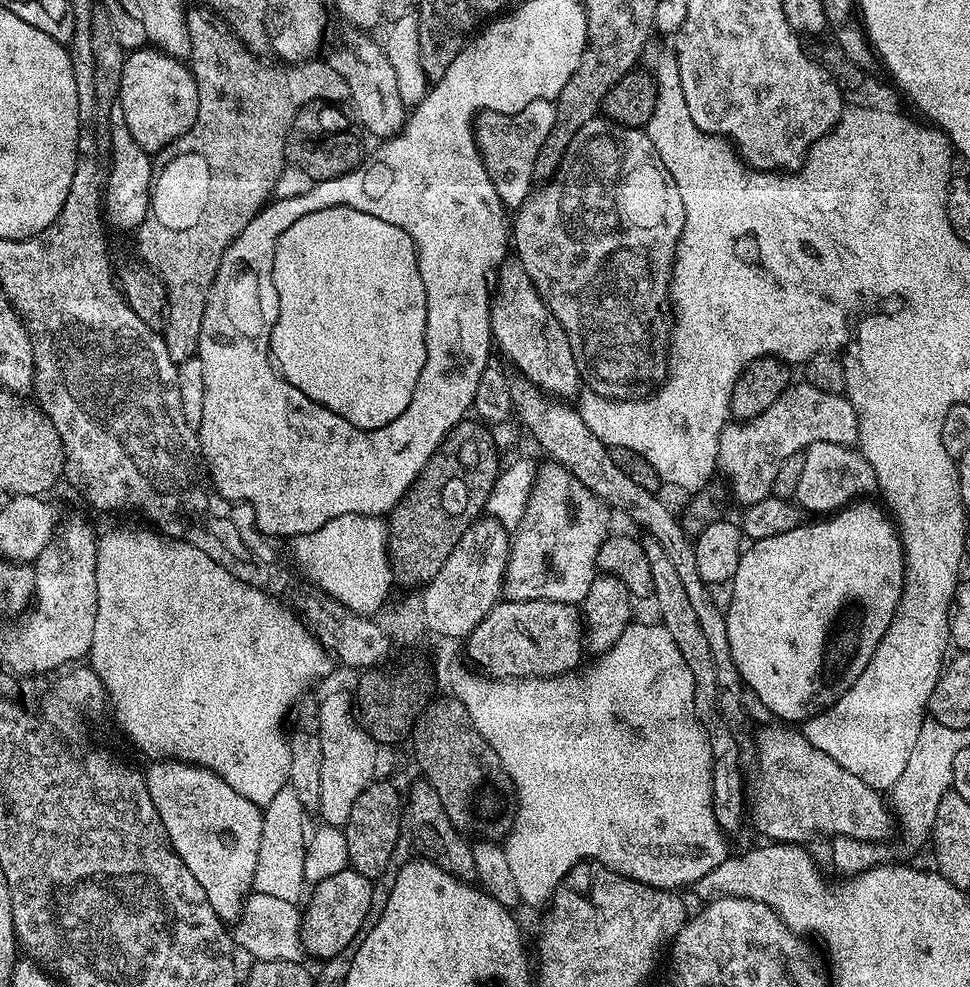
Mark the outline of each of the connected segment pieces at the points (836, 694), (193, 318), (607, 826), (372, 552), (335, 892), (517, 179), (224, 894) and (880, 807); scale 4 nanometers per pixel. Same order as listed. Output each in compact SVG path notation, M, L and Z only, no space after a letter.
M853 502L827 518L813 519L816 520L813 524L804 522L794 530L786 530L786 534L774 534L774 538L753 540L741 551L738 570L730 581L732 597L729 598L728 608L726 604L724 612L726 638L730 638L730 654L734 658L734 666L738 666L738 674L747 691L749 688L774 715L781 716L784 719L781 721L807 721L824 709L832 707L837 698L844 696L846 690L850 690L850 686L862 674L862 670L866 670L874 650L878 650L878 642L882 642L894 618L896 607L900 604L900 595L904 589L904 545L893 517L879 503L868 503L872 502Z
M207 6L189 7L184 22L192 47L190 67L198 86L198 114L190 130L168 145L164 165L161 168L159 165L155 173L150 216L153 221L156 219L156 224L145 222L134 232L136 252L140 255L137 257L163 280L168 291L168 314L162 335L176 365L197 355L202 318L220 259L273 195L280 172L286 166L284 144L288 140L290 122L305 104L342 104L349 96L346 78L323 59L304 58L296 62L300 64L267 64L259 60L256 52L245 46L228 23Z
M633 622L626 630L622 630L622 638L614 642L612 649L597 660L600 661L589 670L584 681L580 681L576 677L578 675L572 674L555 678L488 678L483 684L482 681L475 680L469 669L463 666L450 691L455 699L464 703L472 725L476 727L478 734L482 734L494 754L498 754L506 774L516 788L516 820L512 823L502 847L524 904L544 900L544 896L552 890L553 884L564 874L564 870L580 856L596 856L606 864L628 872L628 875L638 876L652 888L681 890L687 884L688 887L696 885L702 877L710 874L710 870L717 868L730 852L724 845L726 836L720 831L712 809L712 755L706 730L702 730L694 714L694 674L690 674L690 666L686 666L686 658L682 658L682 650L678 650L674 638L670 638L664 625L659 622Z
M381 517L330 518L326 526L318 526L316 532L302 534L291 544L293 558L324 595L339 598L352 612L376 614L381 611L380 596L387 594L390 585L388 526Z
M349 866L334 874L334 878L326 878L311 889L312 897L308 905L303 905L300 922L300 937L309 957L317 956L317 961L323 962L334 958L354 942L354 936L361 930L370 909L372 885L373 881Z
M535 100L530 102L521 112L482 112L474 121L474 144L480 147L482 166L490 174L494 182L494 190L498 190L498 198L509 210L519 209L520 205L534 191L534 158L538 158L538 150L542 142L546 142L546 134L554 127L556 106L551 100Z
M160 758L149 764L152 765L146 768L144 781L148 787L150 798L154 802L154 810L158 810L158 814L162 818L162 826L166 830L168 841L172 844L172 849L178 854L178 858L182 858L182 862L186 862L186 870L190 870L190 874L194 874L194 878L198 878L198 886L202 886L202 890L206 894L210 906L214 908L214 914L225 922L239 921L240 912L244 908L244 901L248 899L250 893L253 891L253 884L255 882L255 870L258 866L259 840L262 838L263 830L264 813L261 805L256 800L248 800L242 794L238 794L238 790L234 790L234 786L230 786L227 780L223 780L219 772L212 772L209 768L201 765L185 764L179 758Z
M780 726L784 728L764 728L756 736L756 764L760 767L760 781L756 784L756 793L750 796L750 816L756 819L756 828L772 842L782 844L798 844L803 845L805 842L811 841L813 838L835 838L845 836L851 840L862 840L866 844L876 844L884 840L891 834L892 828L894 832L894 813L886 803L879 791L870 787L866 782L862 782L862 778L854 778L854 774L850 774L850 770L842 770L842 766L838 766L838 762L834 762L834 758L830 758L826 754L822 754L822 750L818 750L804 737L803 731L794 729L792 726Z

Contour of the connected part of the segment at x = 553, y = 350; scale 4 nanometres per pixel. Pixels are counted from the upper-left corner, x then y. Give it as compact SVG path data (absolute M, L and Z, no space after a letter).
M518 262L500 265L494 281L492 335L495 347L527 381L558 398L575 397L582 388L582 373L564 327L538 294L530 274Z

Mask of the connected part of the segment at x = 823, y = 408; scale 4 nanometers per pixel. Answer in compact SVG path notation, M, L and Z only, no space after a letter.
M807 382L801 384L793 383L770 406L767 410L762 410L758 418L746 420L743 422L729 422L724 425L722 434L718 438L718 458L716 467L719 475L728 479L728 484L732 487L732 496L740 503L740 506L757 504L766 497L773 495L775 475L778 474L779 467L786 461L786 458L792 454L798 454L808 449L814 442L834 442L835 444L855 445L860 438L860 423L858 414L854 406L848 400L847 395L826 394L818 390L814 385Z

